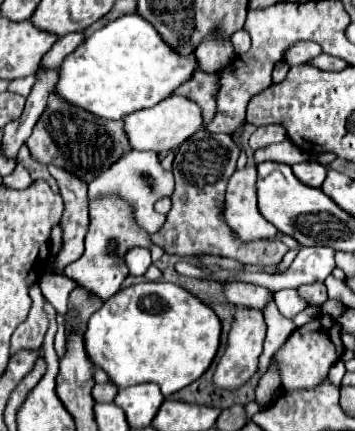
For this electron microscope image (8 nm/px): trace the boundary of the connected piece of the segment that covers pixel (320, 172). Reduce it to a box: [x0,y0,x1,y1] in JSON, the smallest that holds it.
[293,161,327,187]

